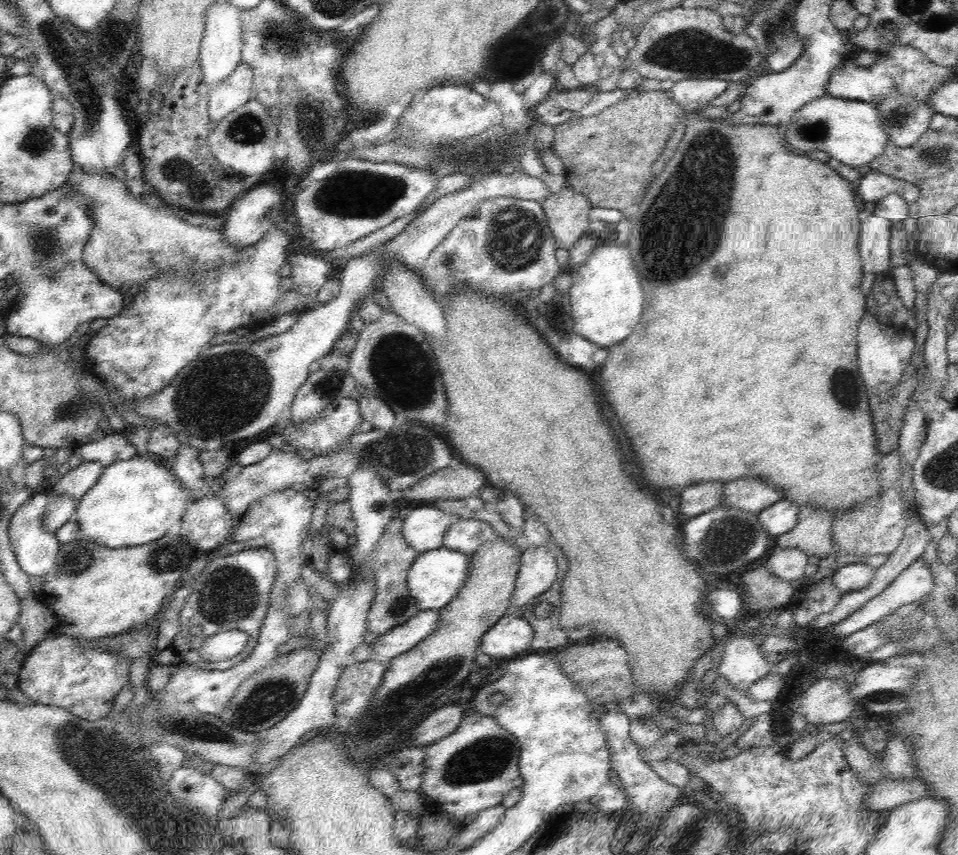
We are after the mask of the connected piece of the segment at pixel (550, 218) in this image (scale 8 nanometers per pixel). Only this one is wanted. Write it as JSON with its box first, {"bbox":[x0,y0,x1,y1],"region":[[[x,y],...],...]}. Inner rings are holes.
{"bbox":[541,185,592,250],"region":[[[567,185],[562,187],[560,192],[548,195],[541,205],[558,249],[570,250],[579,238],[589,234],[588,225],[591,223],[589,214],[592,206],[586,195],[572,190],[572,187]]]}

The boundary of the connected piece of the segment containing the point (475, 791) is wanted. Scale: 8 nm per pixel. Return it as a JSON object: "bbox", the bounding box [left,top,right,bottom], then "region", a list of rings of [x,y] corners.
{"bbox":[419,711,521,826],"region":[[[476,711],[465,715],[460,726],[444,738],[422,747],[424,749],[424,772],[419,791],[438,806],[438,812],[450,814],[462,826],[472,822],[477,814],[486,808],[500,804],[502,799],[514,788],[514,780],[519,774],[521,748],[513,734],[504,730],[492,716],[484,716]]]}

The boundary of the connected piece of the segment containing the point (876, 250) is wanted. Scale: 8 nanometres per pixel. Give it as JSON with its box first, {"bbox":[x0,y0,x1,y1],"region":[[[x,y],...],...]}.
{"bbox":[859,211,892,275],"region":[[[867,211],[859,212],[860,238],[859,253],[863,272],[877,275],[888,272],[891,266],[892,222]]]}

